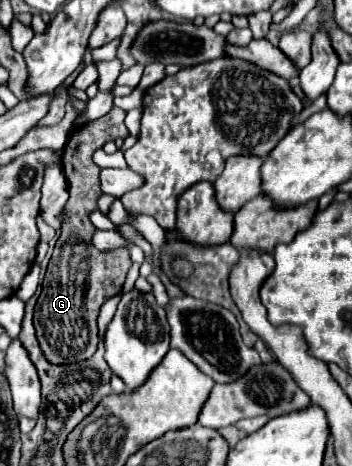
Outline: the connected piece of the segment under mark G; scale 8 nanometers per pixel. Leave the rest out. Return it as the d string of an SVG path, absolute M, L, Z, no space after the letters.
M112 108L106 116L86 122L84 126L72 130L64 150L60 168L68 182L70 198L64 208L64 220L60 228L60 236L56 240L52 258L48 262L46 276L42 280L42 292L34 310L34 328L44 356L52 364L80 364L96 352L98 344L98 312L104 300L114 296L132 266L128 248L116 248L110 252L100 252L92 236L96 232L90 222L90 214L98 210L100 190L100 168L94 164L92 154L102 148L106 142L114 142L116 138L128 138L128 128L124 124L126 110Z

